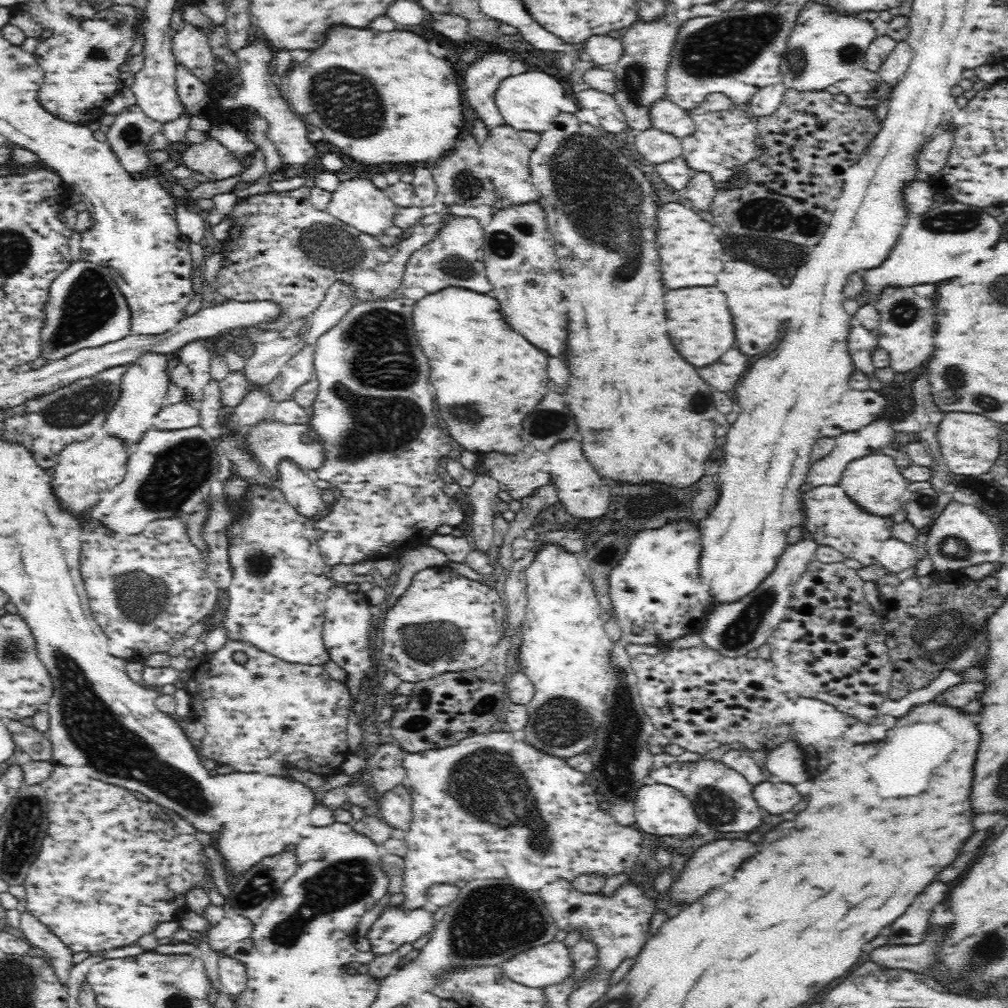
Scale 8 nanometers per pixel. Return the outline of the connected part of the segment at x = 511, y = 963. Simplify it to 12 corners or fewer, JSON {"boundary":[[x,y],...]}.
{"boundary":[[559,941],[528,946],[500,964],[510,980],[534,988],[572,969]]}

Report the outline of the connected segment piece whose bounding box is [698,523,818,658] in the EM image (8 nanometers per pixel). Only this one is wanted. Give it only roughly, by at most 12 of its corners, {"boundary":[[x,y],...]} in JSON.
{"boundary":[[789,544],[770,574],[738,602],[712,609],[699,628],[724,658],[766,642],[788,608],[816,544]]}

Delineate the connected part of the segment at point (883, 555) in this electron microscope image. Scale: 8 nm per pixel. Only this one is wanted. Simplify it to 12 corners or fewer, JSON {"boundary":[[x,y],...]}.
{"boundary":[[883,540],[878,563],[888,573],[916,567],[910,543]]}

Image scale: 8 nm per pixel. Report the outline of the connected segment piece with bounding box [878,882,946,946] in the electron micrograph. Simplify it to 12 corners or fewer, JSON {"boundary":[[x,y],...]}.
{"boundary":[[930,882],[898,918],[878,932],[892,946],[920,944],[930,906],[946,886]]}

